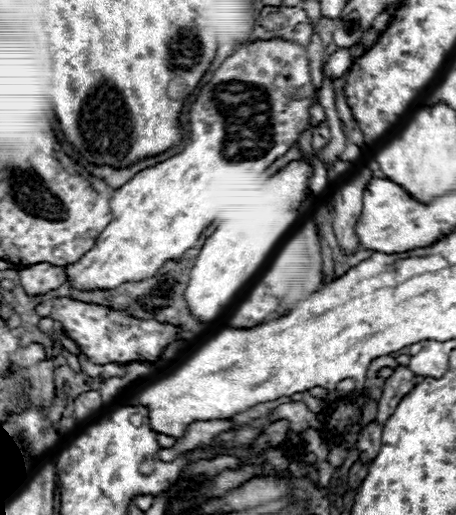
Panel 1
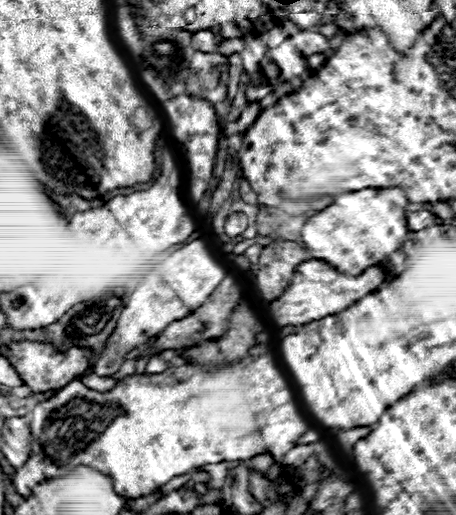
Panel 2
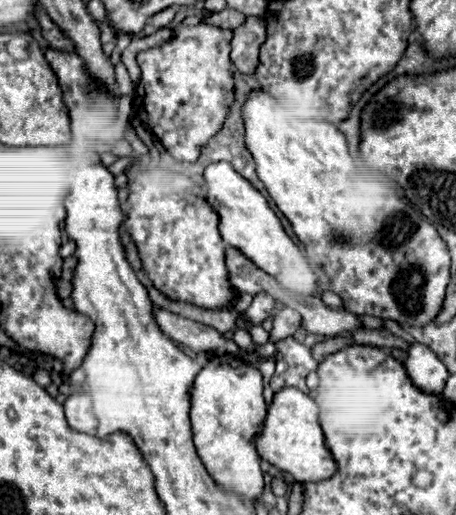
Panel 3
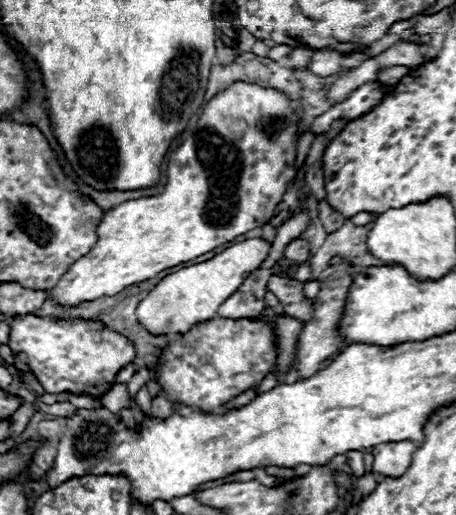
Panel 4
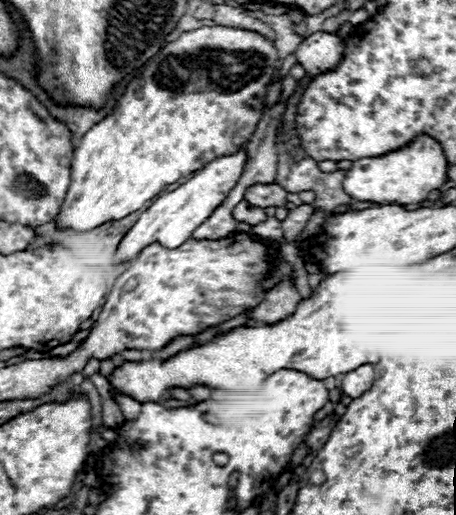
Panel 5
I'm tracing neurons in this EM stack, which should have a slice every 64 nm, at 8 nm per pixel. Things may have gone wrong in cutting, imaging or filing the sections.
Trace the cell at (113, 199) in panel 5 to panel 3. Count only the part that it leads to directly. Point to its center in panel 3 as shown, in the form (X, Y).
(361, 241)

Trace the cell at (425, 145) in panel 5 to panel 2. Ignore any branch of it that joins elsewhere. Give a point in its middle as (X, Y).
(359, 232)

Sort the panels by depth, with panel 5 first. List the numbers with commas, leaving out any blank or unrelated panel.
5, 3, 4, 1, 2

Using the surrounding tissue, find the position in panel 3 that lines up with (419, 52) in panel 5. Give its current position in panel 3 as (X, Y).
(438, 475)

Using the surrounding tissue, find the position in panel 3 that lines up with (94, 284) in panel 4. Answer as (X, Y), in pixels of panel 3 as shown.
(253, 115)

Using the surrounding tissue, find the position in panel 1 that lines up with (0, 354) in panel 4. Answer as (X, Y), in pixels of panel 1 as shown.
(36, 325)

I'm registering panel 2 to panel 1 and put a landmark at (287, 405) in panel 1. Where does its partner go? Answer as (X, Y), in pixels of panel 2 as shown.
(226, 468)

